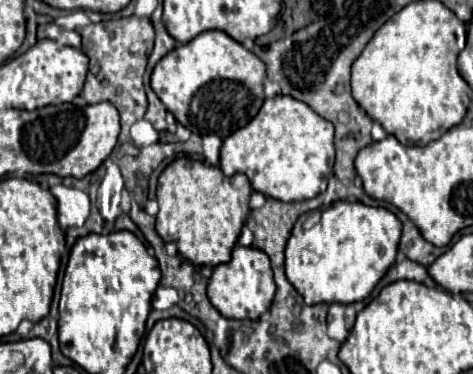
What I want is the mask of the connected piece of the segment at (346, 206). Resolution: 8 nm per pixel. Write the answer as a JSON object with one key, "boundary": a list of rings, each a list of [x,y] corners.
{"boundary":[[[335,201],[297,219],[285,247],[285,273],[307,305],[363,301],[395,263],[399,239],[401,221],[389,209]]]}

